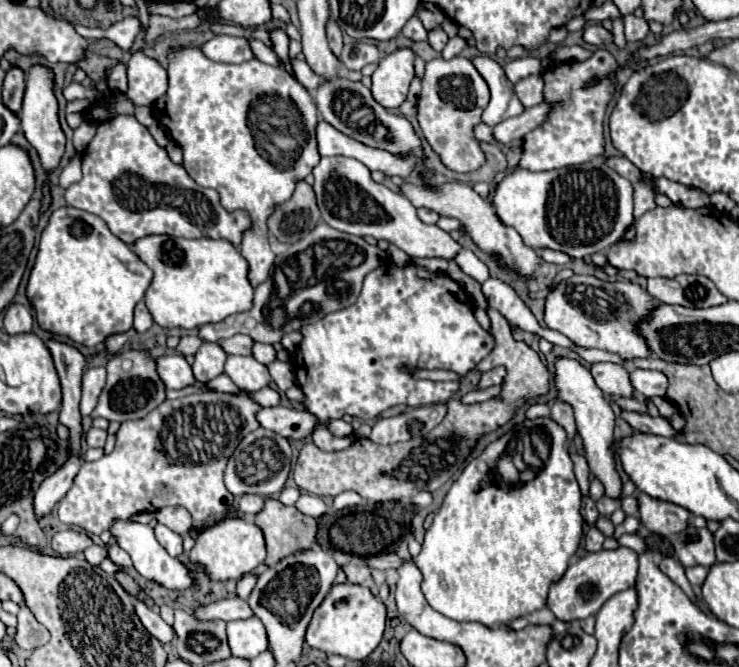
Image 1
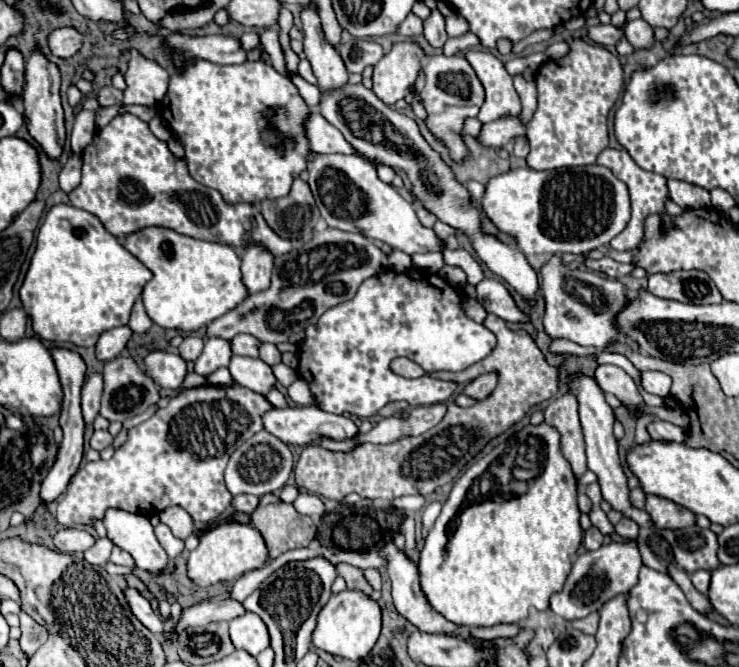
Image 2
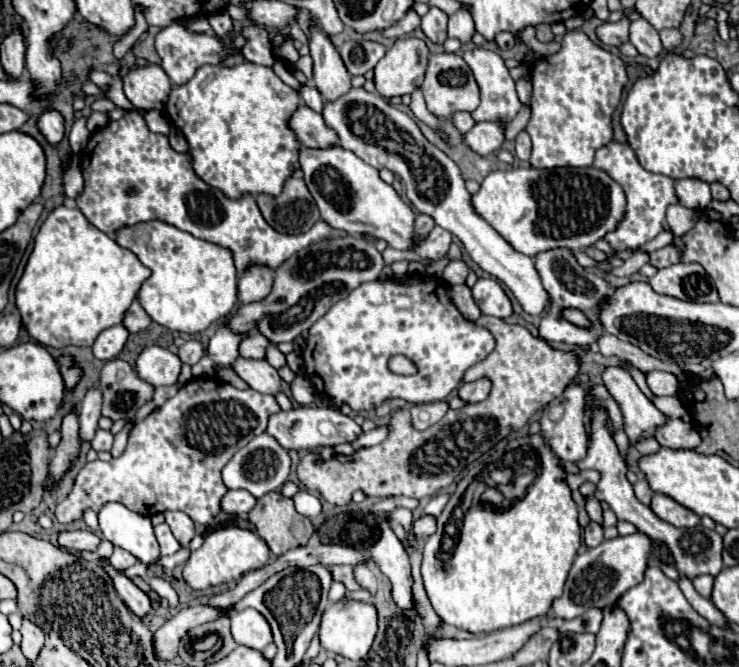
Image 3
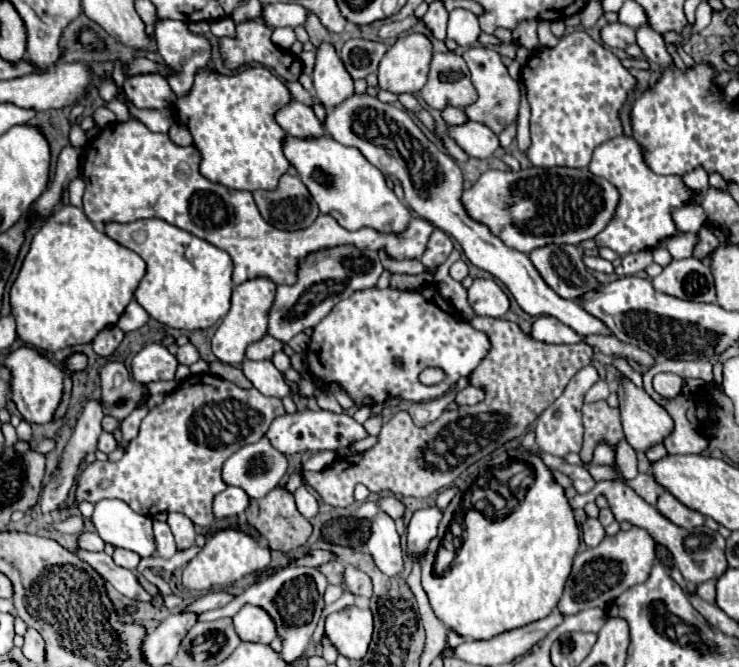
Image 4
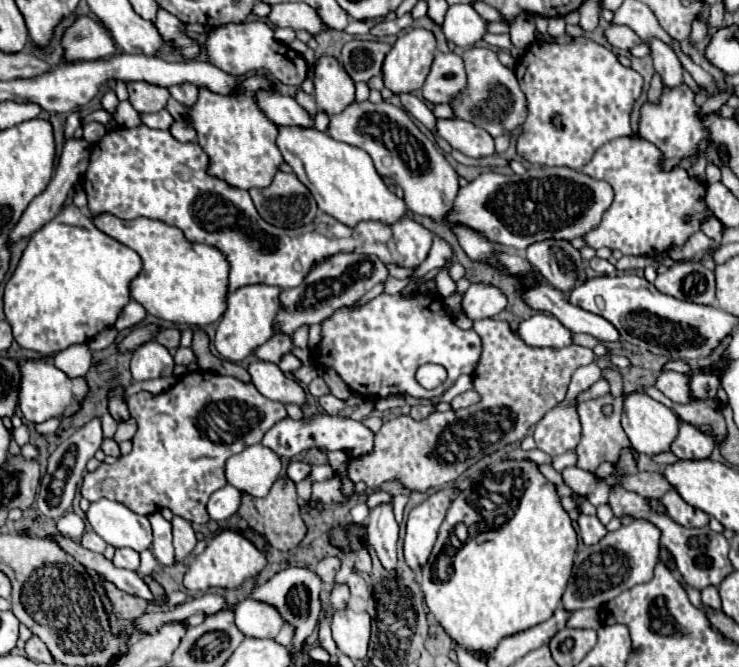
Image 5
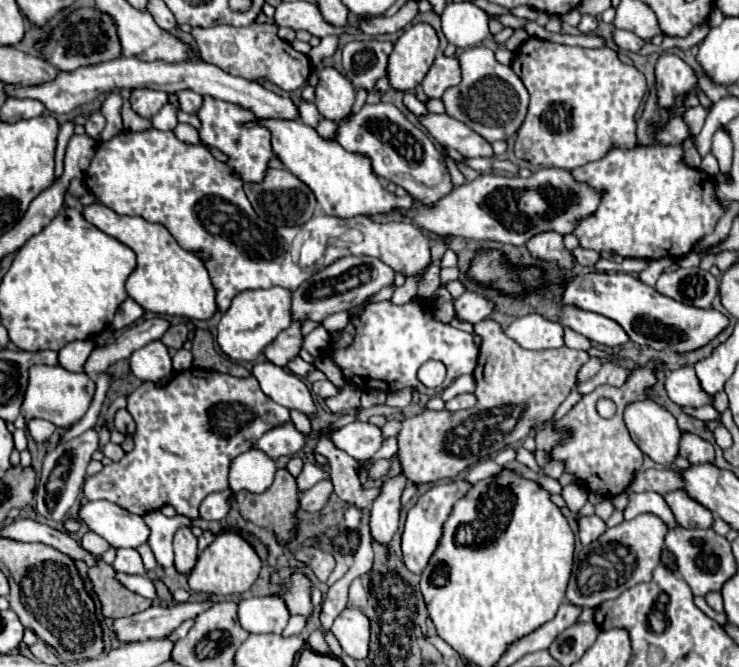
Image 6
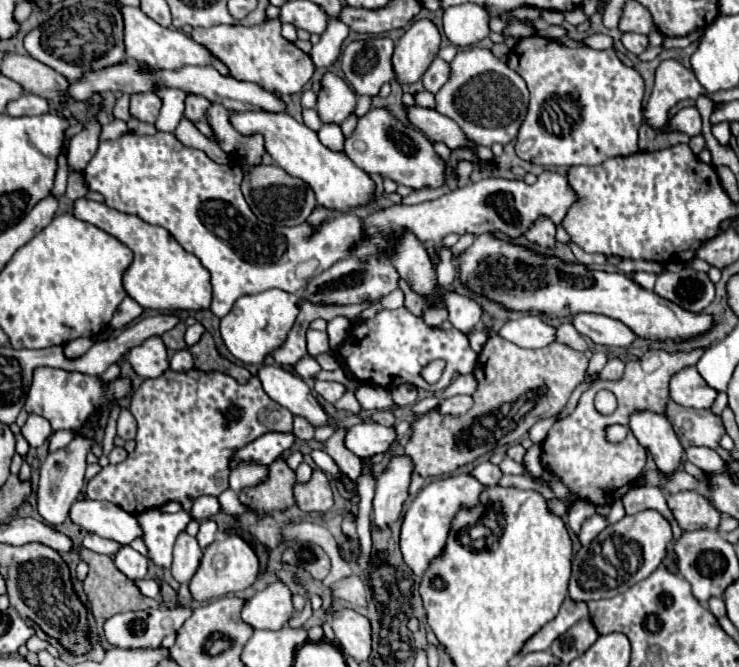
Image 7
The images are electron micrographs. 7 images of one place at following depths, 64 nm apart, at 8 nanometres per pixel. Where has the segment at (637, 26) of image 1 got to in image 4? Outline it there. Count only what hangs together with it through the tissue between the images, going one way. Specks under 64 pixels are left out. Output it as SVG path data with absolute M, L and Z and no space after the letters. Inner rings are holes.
M642 26L636 30L636 42L642 48L644 56L652 62L656 62L660 68L670 68L674 64L662 34L658 34L656 30L652 30L650 26Z

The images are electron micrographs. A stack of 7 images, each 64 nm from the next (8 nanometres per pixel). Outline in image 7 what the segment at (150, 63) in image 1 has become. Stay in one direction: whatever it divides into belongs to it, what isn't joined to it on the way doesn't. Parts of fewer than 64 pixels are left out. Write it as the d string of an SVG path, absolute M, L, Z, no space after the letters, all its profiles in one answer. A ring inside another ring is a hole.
M144 92L130 98L130 114L136 120L154 124L158 112L160 112L160 98L154 92Z

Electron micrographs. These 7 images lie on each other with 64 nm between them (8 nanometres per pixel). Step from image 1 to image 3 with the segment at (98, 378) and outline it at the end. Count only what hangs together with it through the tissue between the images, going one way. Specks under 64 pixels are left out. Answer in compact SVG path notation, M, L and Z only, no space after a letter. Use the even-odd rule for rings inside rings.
M88 390L80 404L78 412L78 436L80 442L90 442L98 430L98 418L100 418L100 408L102 408L102 396L100 390Z

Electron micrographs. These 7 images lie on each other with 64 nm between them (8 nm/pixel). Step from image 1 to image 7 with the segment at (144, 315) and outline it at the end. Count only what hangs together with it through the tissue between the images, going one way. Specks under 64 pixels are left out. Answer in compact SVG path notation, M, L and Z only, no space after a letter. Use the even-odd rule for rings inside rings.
M126 296L126 298L120 302L118 310L114 312L114 318L112 318L110 326L112 326L112 328L122 328L122 326L130 324L132 320L136 320L140 314L142 314L142 306L140 306L138 302L134 302L130 296Z

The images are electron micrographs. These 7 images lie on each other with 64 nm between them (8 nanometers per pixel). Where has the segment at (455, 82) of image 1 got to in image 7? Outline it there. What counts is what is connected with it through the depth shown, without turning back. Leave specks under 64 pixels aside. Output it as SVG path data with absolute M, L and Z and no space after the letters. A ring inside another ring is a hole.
M434 58L428 70L422 74L422 84L428 92L436 94L448 80L448 64L442 58Z

